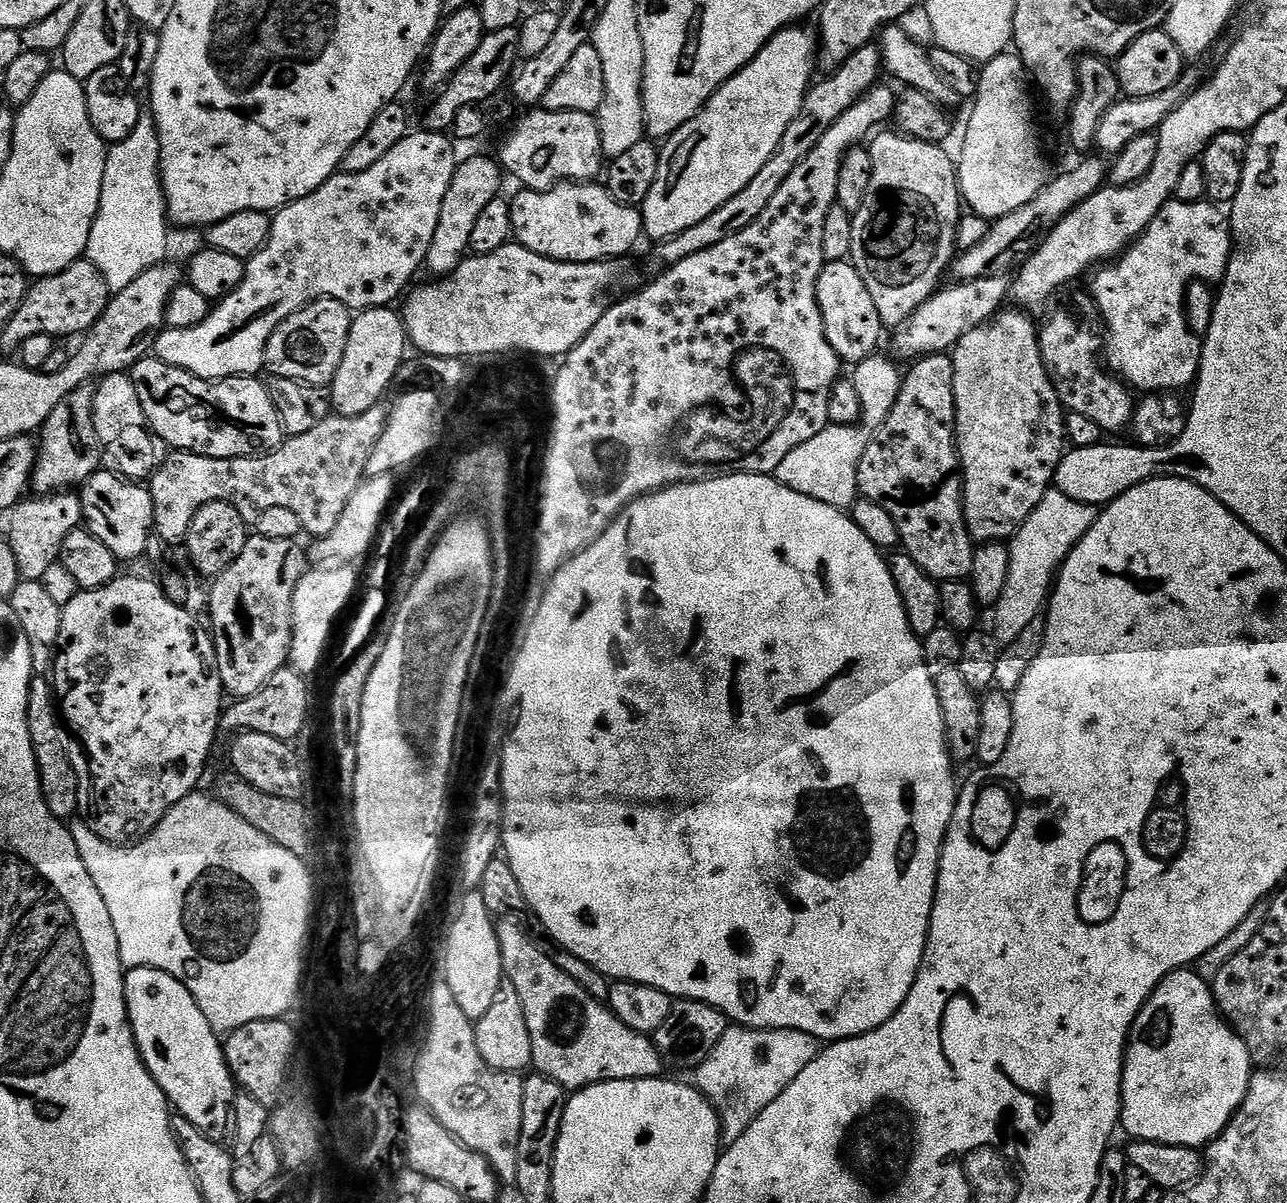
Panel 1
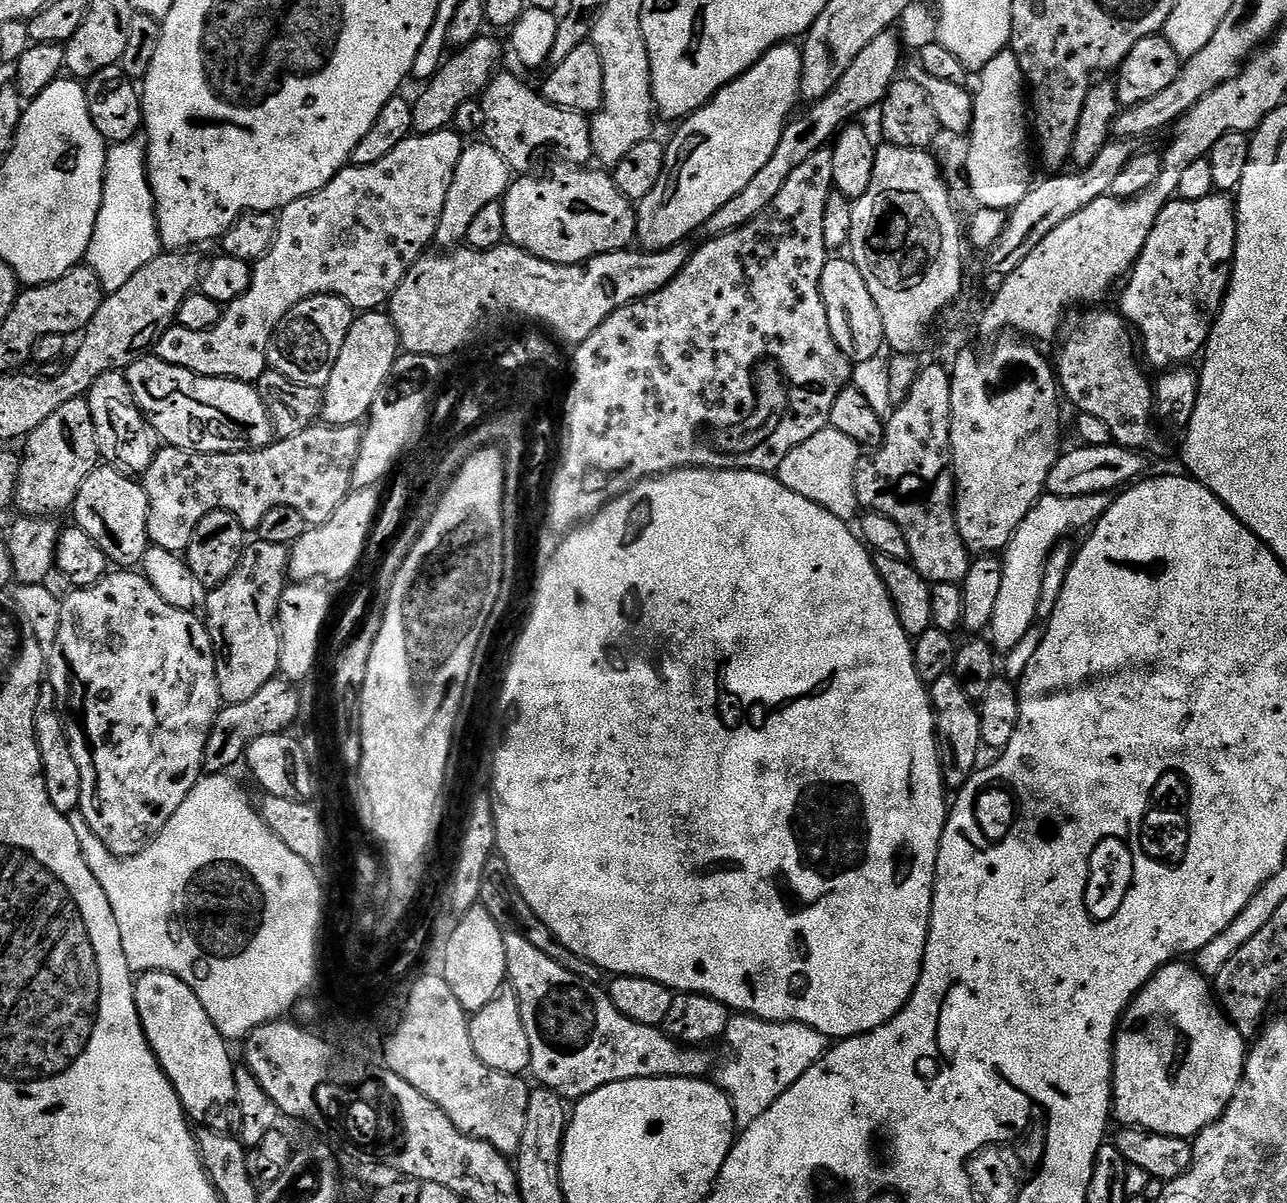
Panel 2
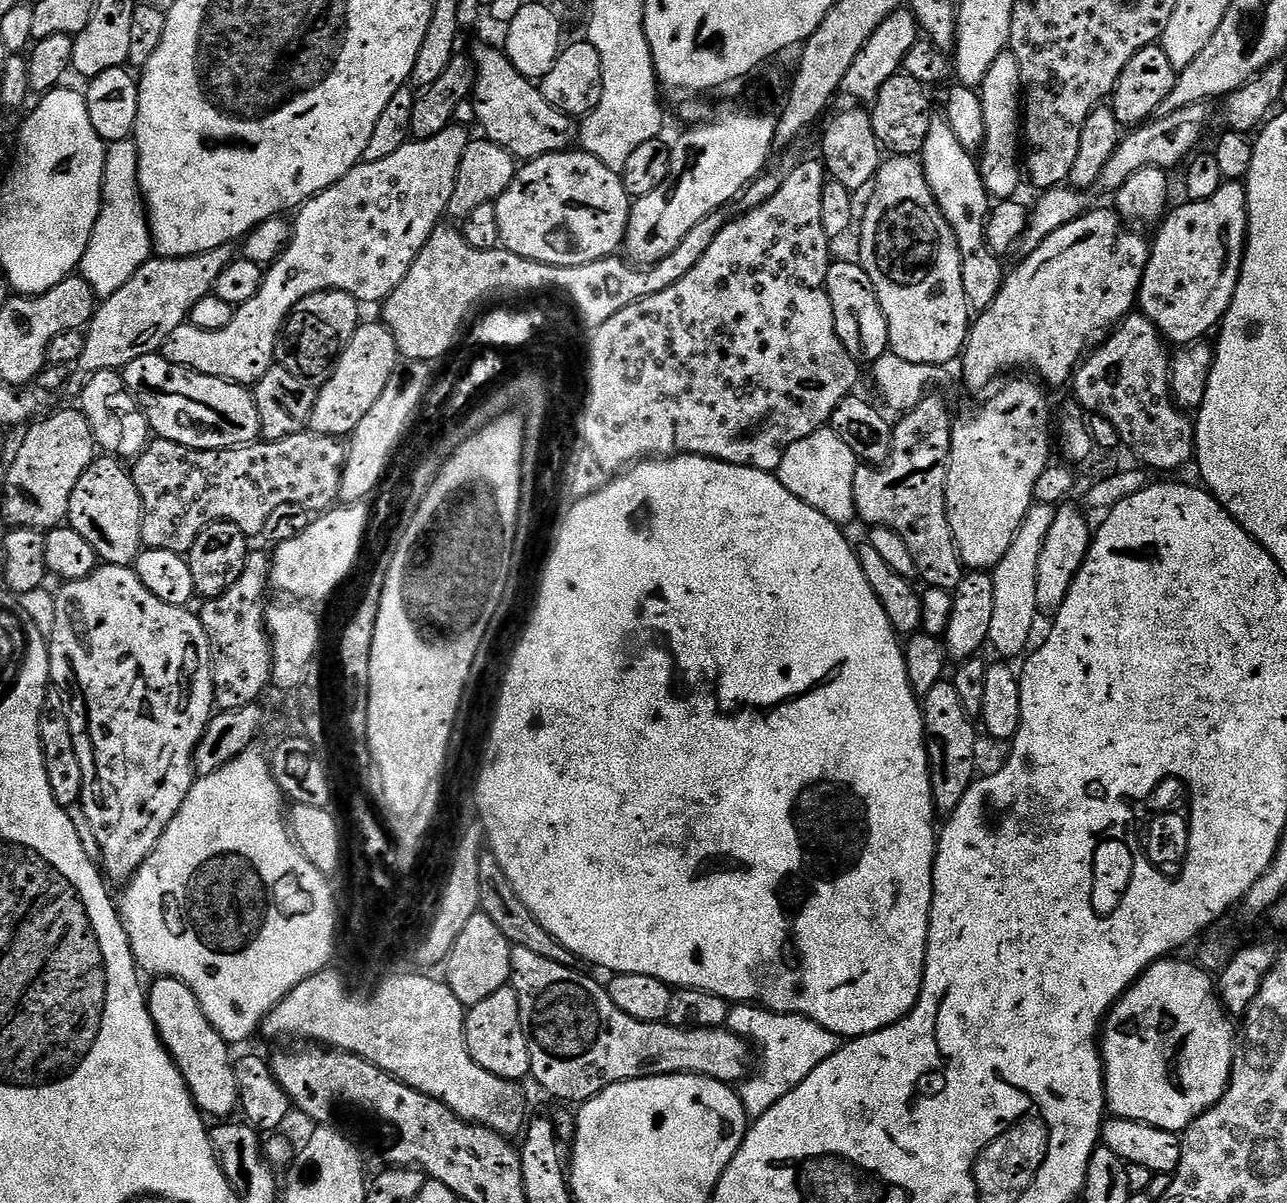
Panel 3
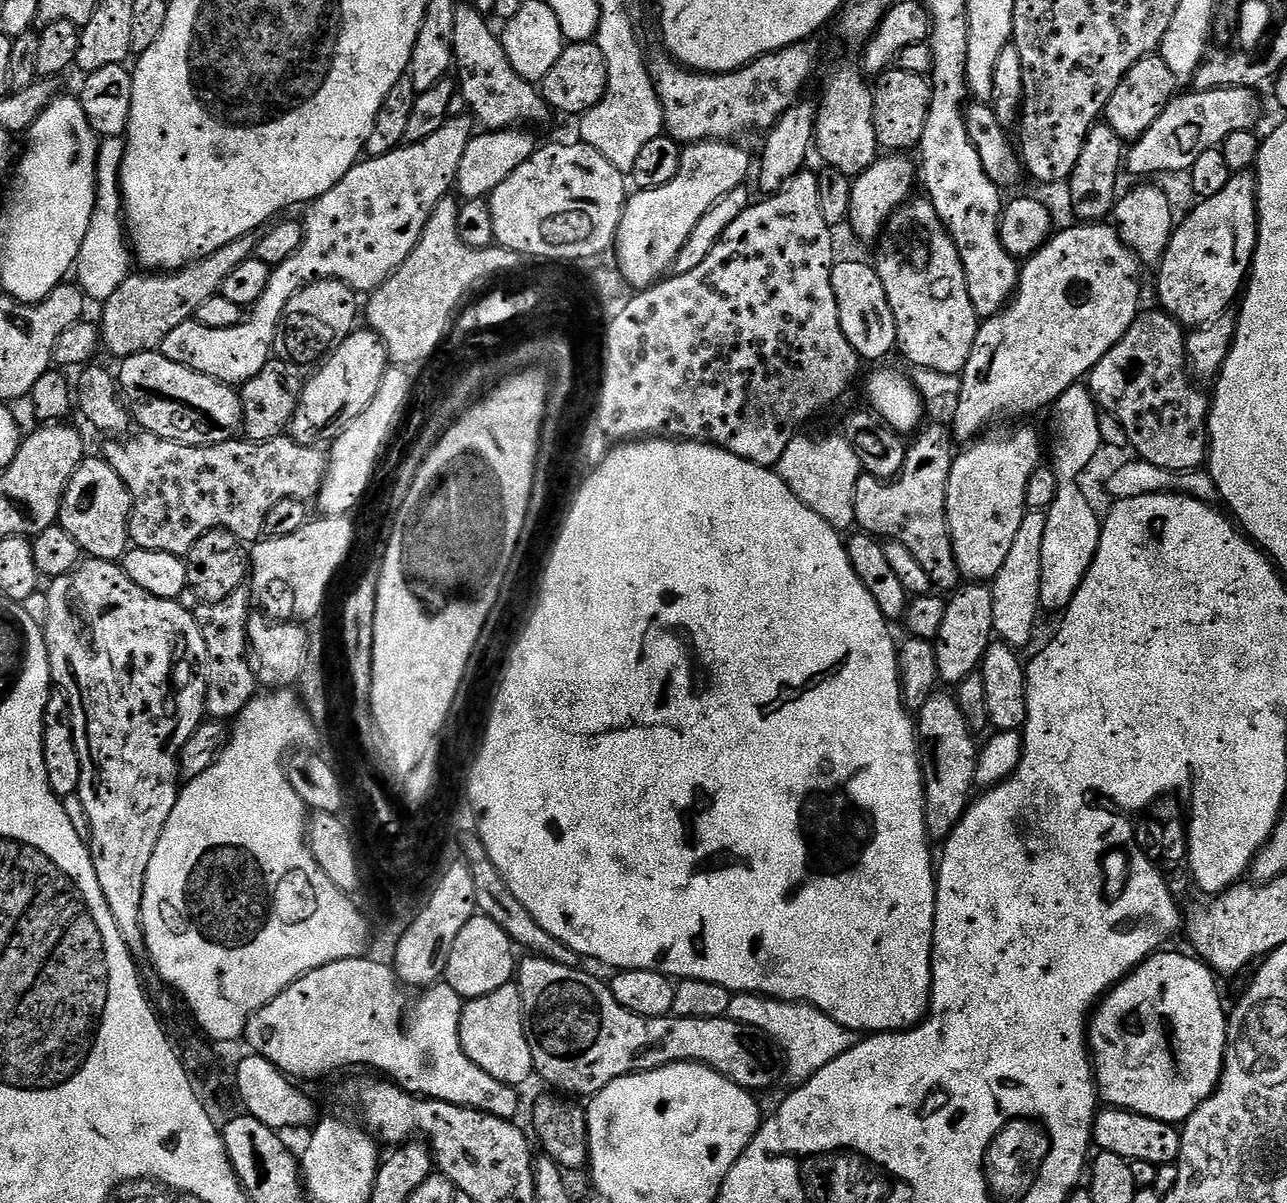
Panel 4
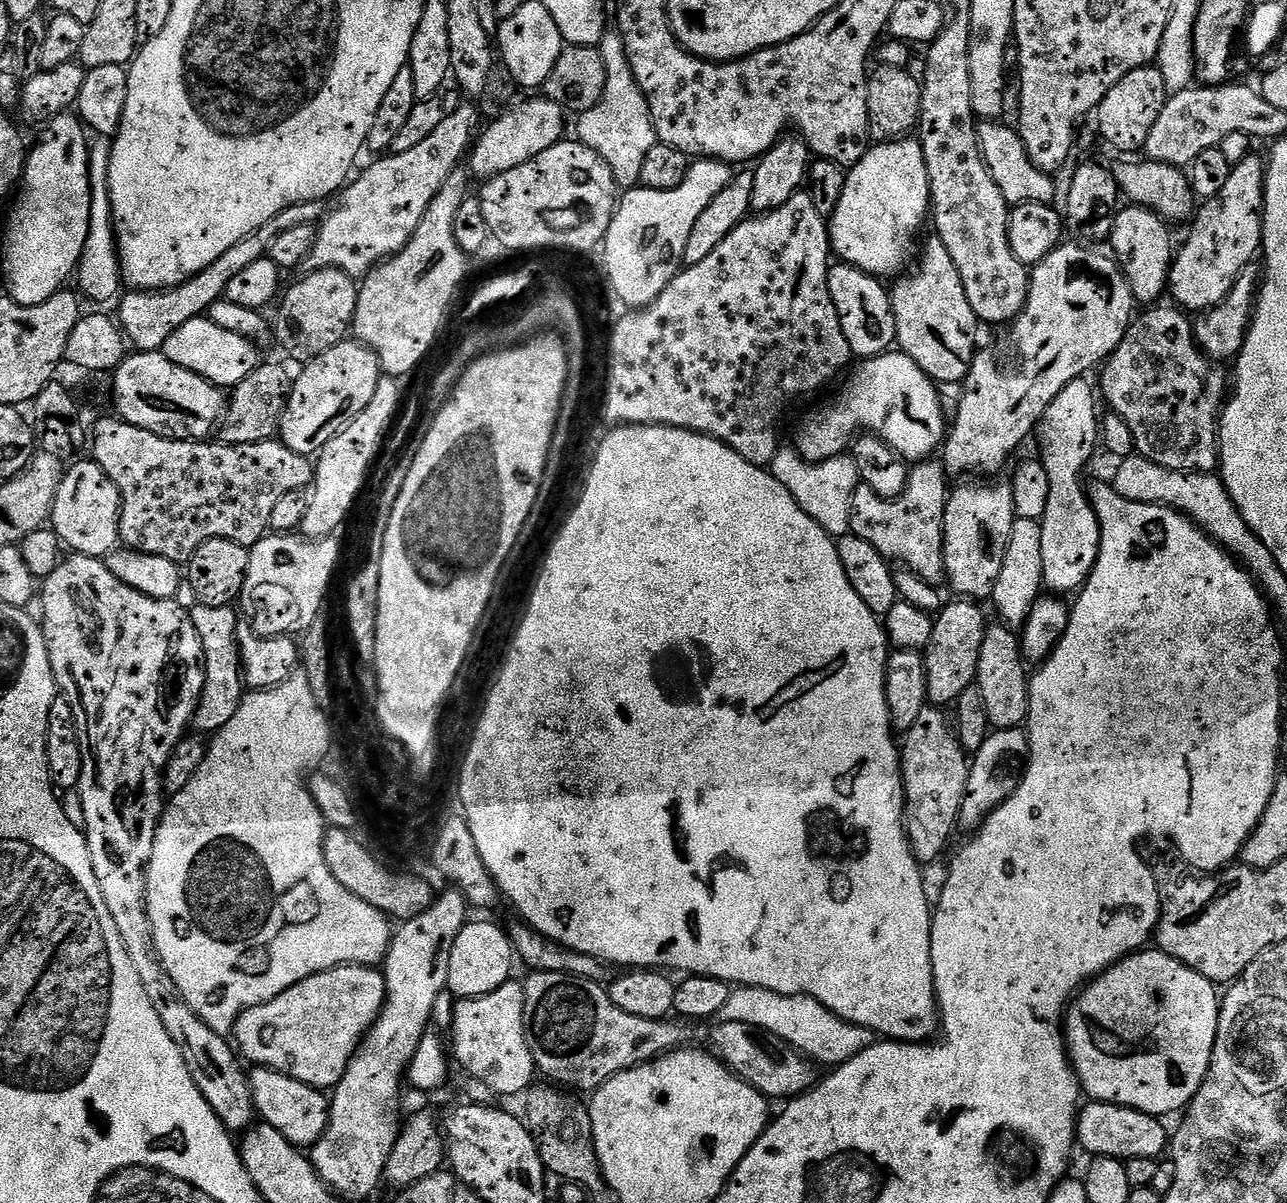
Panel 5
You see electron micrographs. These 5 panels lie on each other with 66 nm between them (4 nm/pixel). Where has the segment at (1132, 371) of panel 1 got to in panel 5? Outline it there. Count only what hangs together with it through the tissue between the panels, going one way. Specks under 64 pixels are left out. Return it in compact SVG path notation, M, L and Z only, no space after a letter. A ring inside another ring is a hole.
M1259 155L1247 156L1241 164L1235 165L1230 174L1230 179L1226 182L1226 187L1222 189L1214 198L1203 201L1191 221L1192 233L1188 236L1188 241L1184 245L1179 245L1172 261L1172 271L1168 274L1168 288L1177 305L1189 313L1203 313L1205 310L1216 307L1230 294L1234 282L1241 272L1253 263L1252 259L1257 259L1262 248L1264 238L1264 174L1266 164Z

